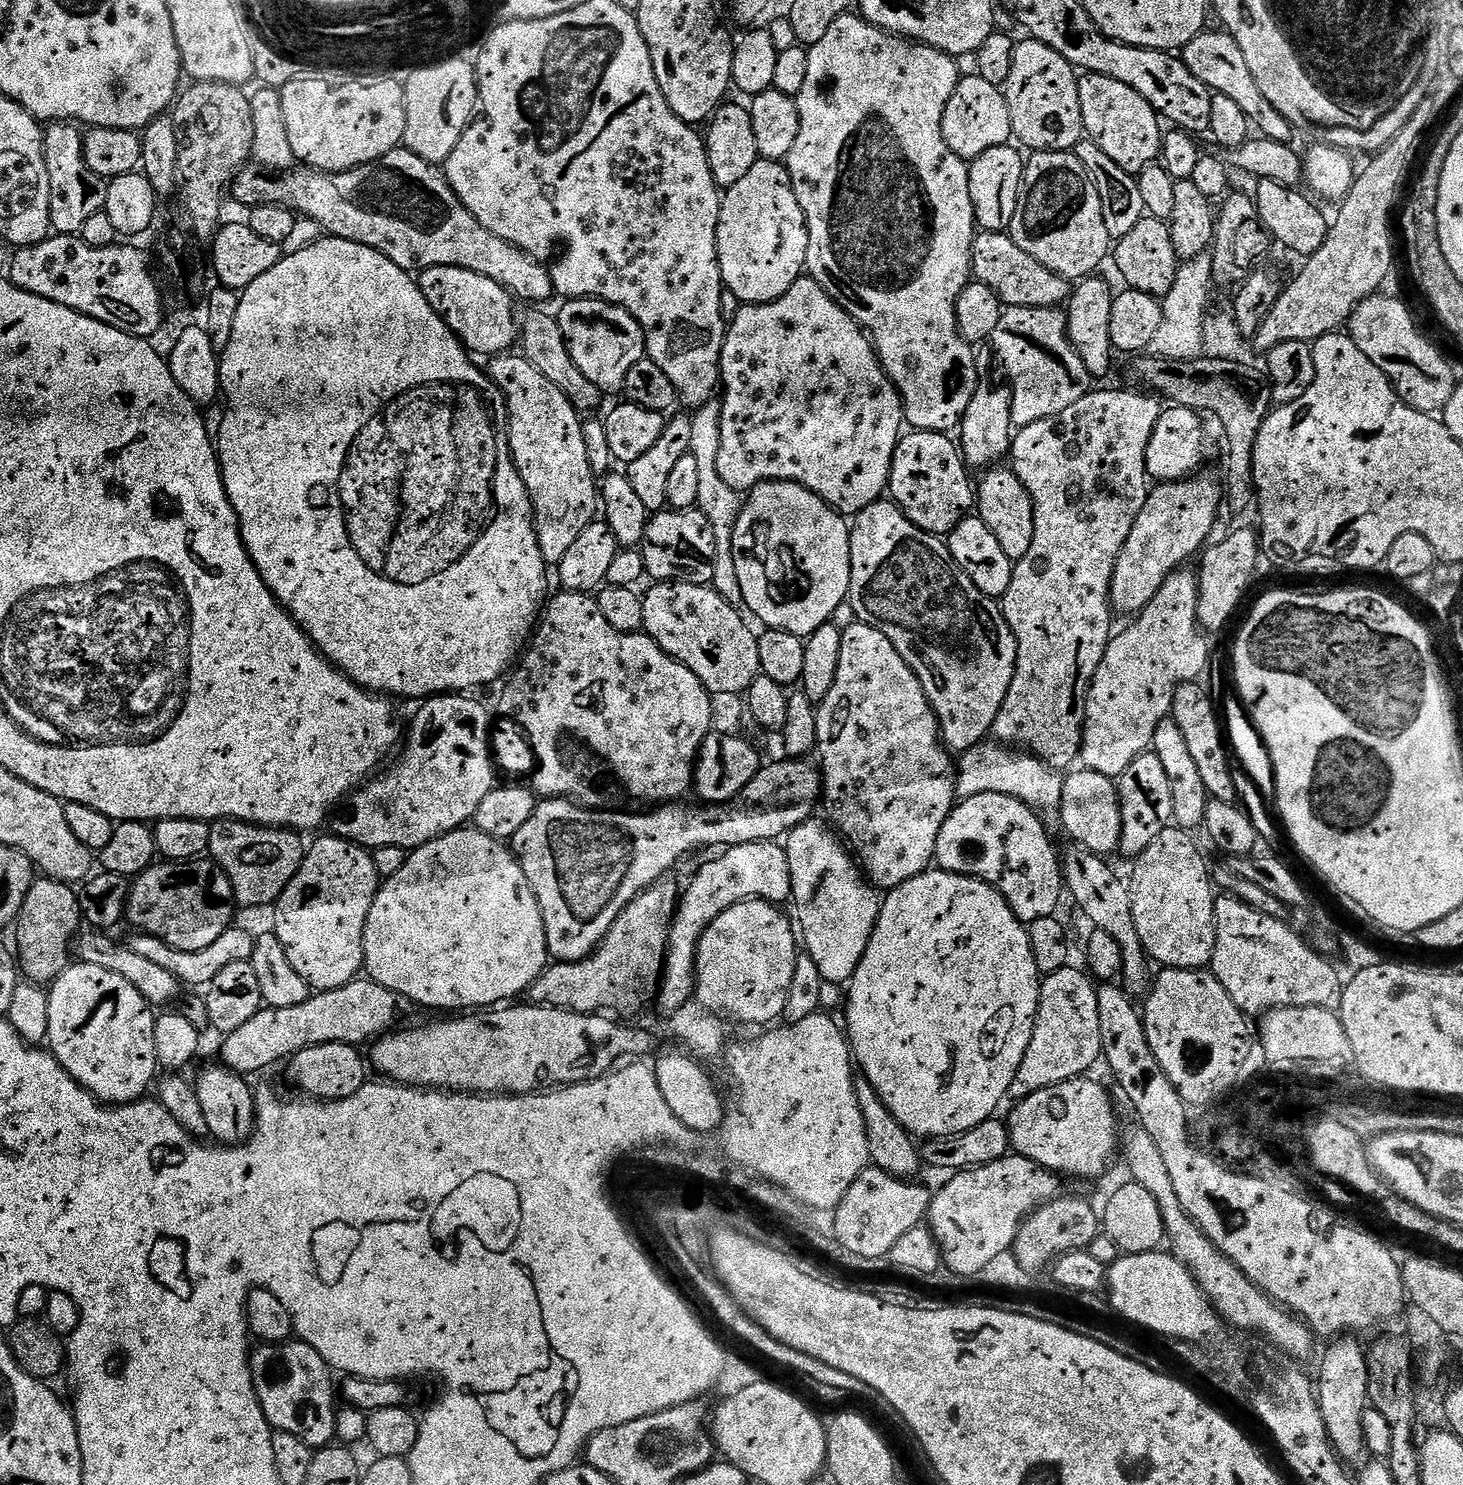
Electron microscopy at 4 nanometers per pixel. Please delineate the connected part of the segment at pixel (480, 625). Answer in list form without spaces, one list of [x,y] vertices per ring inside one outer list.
[[[333,235],[318,239],[308,248],[299,250],[298,254],[281,258],[273,268],[266,270],[266,274],[262,274],[262,278],[254,278],[254,282],[250,282],[250,286],[243,289],[239,297],[238,314],[235,315],[234,330],[229,345],[226,346],[224,352],[219,353],[220,387],[222,400],[226,405],[226,422],[223,423],[222,432],[219,439],[215,441],[215,446],[220,457],[220,473],[224,479],[228,501],[230,506],[234,506],[240,519],[240,533],[244,538],[248,556],[254,562],[266,586],[276,595],[276,601],[294,618],[296,625],[308,635],[308,639],[315,648],[320,650],[320,655],[324,659],[329,660],[335,668],[340,669],[345,676],[351,678],[360,687],[367,688],[369,692],[383,694],[388,698],[393,698],[392,696],[431,698],[445,694],[464,694],[472,690],[468,688],[480,688],[483,684],[494,683],[500,675],[503,677],[513,667],[517,657],[525,651],[537,627],[538,617],[549,595],[550,565],[542,558],[542,550],[538,546],[530,494],[512,460],[512,451],[508,441],[508,403],[504,401],[504,395],[500,393],[499,386],[492,381],[492,377],[483,367],[479,368],[472,361],[475,359],[464,347],[463,342],[453,334],[450,326],[434,310],[434,306],[426,302],[426,294],[422,294],[417,277],[411,272],[402,270],[402,266],[394,266],[394,262],[390,262],[386,254],[370,246],[362,246],[358,242],[350,242]]]

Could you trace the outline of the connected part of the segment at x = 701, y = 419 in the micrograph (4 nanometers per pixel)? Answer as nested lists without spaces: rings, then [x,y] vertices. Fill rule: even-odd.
[[[713,398],[706,402],[701,408],[691,413],[692,426],[690,428],[690,455],[698,461],[698,498],[696,507],[706,518],[710,518],[710,526],[714,526],[714,542],[716,543],[716,561],[714,562],[714,578],[711,587],[730,606],[738,609],[744,608],[742,598],[742,586],[738,586],[738,574],[734,570],[734,554],[732,543],[734,542],[734,526],[740,517],[742,507],[741,493],[734,491],[718,475],[718,449],[722,446],[722,404],[719,399]]]

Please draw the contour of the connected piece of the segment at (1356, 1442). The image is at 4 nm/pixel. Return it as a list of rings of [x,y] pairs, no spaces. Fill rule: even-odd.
[[[1345,1334],[1333,1339],[1320,1360],[1320,1377],[1314,1380],[1316,1401],[1322,1410],[1322,1422],[1326,1422],[1328,1442],[1340,1459],[1350,1463],[1365,1455],[1362,1434],[1362,1414],[1369,1407],[1367,1396],[1367,1358],[1365,1345],[1360,1345],[1355,1335]]]

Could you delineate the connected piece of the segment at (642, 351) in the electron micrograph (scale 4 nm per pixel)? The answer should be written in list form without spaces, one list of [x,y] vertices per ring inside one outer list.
[[[568,300],[558,311],[560,329],[566,338],[566,346],[570,350],[570,358],[574,358],[574,366],[598,386],[601,393],[619,393],[626,382],[626,374],[634,367],[634,362],[645,359],[646,349],[644,347],[644,331],[640,323],[622,306],[611,304],[605,300]]]

